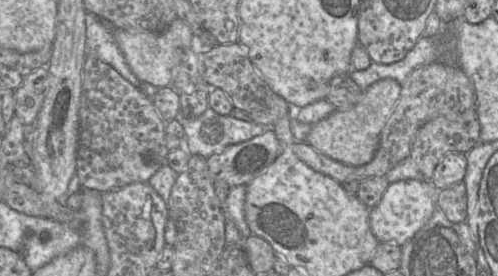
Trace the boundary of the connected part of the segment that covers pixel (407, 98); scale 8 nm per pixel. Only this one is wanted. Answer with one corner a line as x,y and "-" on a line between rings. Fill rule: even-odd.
442,62
422,65
414,69
406,81
400,85
400,98
381,132
377,152
368,164
360,167
345,165
323,155
306,142
294,142
293,152
311,169
339,183
351,180
360,182
367,178
385,176
398,163
410,157
415,136
427,122
437,117
455,121
458,116
470,109
477,111
474,86
468,76
456,65
447,65

